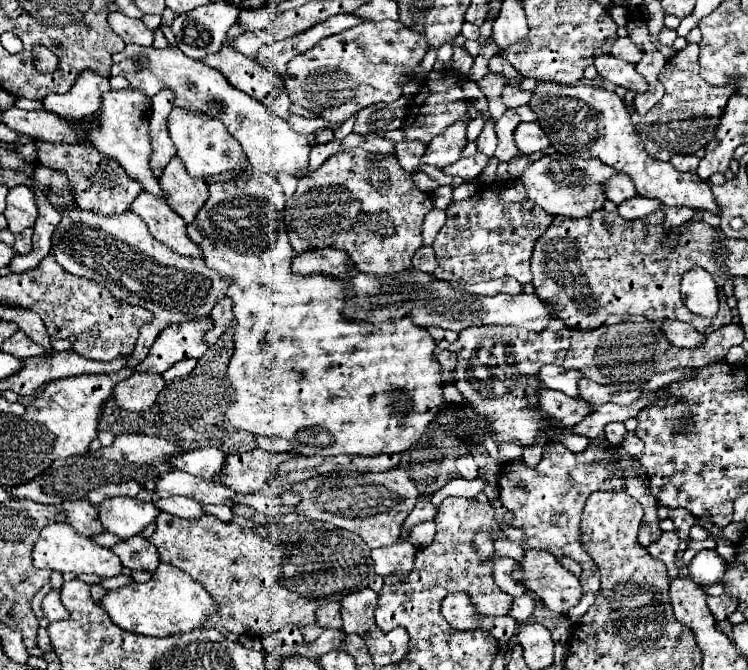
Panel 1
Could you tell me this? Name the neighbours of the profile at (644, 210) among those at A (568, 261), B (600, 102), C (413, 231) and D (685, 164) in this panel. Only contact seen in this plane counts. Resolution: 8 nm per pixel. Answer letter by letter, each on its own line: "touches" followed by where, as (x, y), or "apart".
A: touches (638, 218)
B: touches (651, 198)
C: apart
D: apart

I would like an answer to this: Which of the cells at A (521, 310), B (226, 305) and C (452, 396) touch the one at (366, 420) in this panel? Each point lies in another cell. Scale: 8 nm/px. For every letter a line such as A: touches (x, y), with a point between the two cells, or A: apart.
A: touches (379, 321)
B: touches (232, 306)
C: touches (442, 392)

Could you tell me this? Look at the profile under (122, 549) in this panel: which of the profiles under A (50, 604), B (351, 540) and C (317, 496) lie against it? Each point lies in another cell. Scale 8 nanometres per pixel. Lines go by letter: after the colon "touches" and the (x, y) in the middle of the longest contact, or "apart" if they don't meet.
A: apart
B: touches (156, 549)
C: apart

